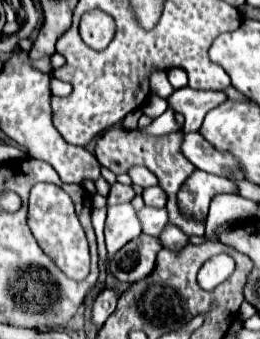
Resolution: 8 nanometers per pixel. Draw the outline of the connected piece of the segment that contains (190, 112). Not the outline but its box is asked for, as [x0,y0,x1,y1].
[169,87,227,133]

